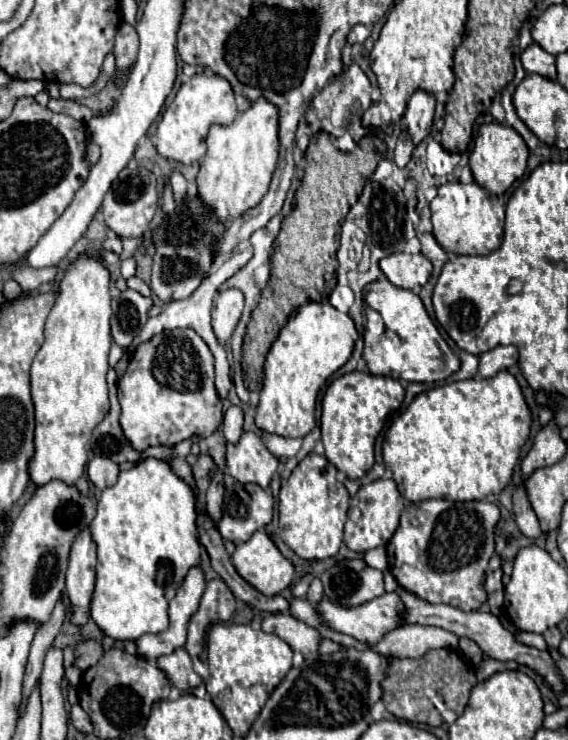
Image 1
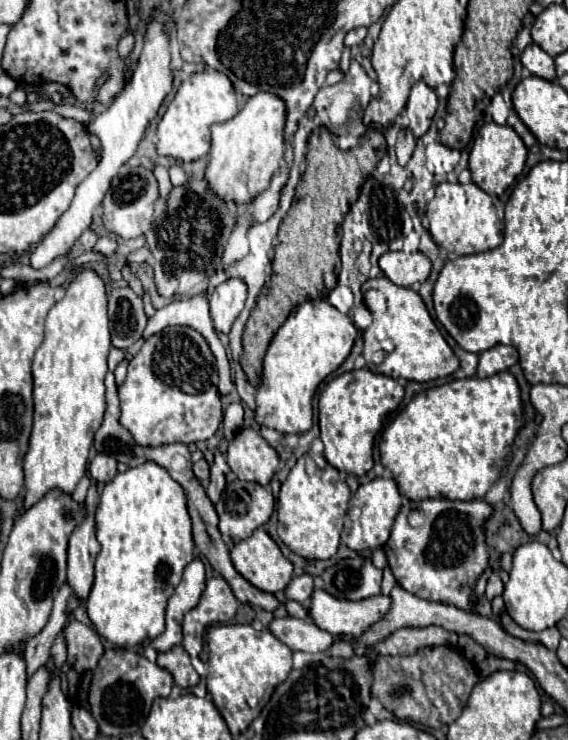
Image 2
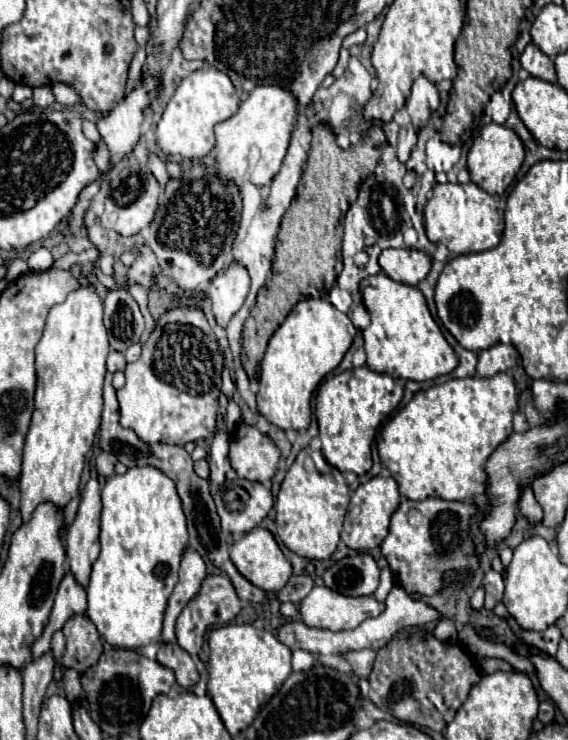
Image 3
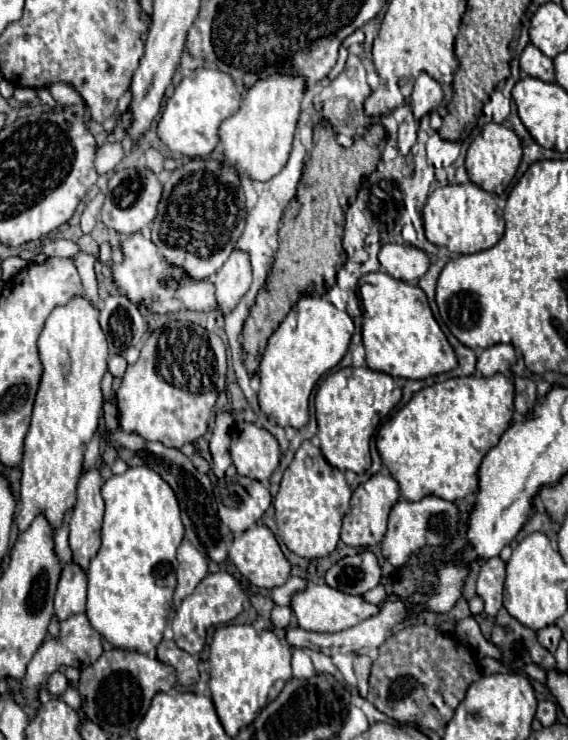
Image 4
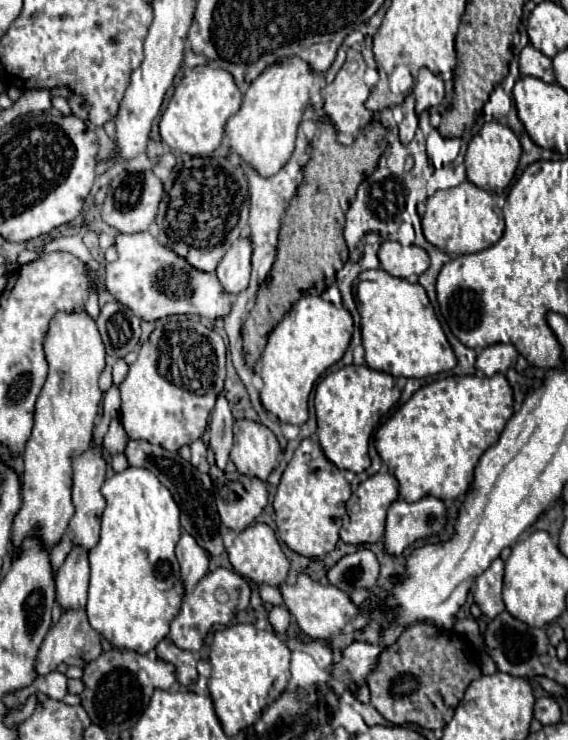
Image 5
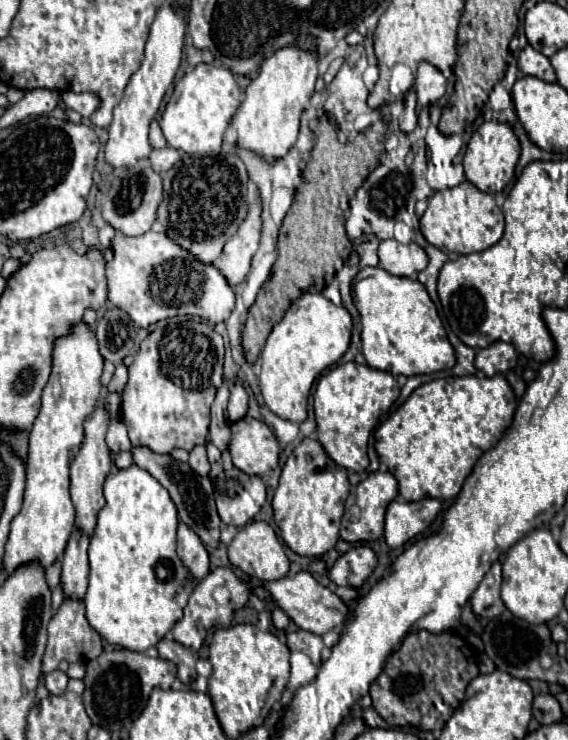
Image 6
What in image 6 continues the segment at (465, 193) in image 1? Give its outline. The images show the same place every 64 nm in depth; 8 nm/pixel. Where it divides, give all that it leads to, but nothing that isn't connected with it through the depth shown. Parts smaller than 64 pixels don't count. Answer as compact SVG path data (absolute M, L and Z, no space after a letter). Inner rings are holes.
M470 182L436 192L428 198L428 208L420 218L424 238L440 250L456 254L472 254L494 246L504 234L504 216L491 194L478 190Z

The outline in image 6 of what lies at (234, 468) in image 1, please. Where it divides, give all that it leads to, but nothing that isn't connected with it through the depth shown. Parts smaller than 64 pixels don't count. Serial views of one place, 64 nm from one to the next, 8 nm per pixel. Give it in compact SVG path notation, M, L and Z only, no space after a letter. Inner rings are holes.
M244 416L232 422L232 442L228 450L234 466L246 474L264 476L278 466L280 444L262 420Z

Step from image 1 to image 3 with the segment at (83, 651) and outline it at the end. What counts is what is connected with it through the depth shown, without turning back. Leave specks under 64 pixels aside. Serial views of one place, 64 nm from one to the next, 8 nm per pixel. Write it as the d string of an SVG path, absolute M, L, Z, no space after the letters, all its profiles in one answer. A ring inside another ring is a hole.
M76 614L64 624L62 632L66 636L66 654L60 664L72 664L80 674L96 666L102 654L102 640L96 626L84 614Z

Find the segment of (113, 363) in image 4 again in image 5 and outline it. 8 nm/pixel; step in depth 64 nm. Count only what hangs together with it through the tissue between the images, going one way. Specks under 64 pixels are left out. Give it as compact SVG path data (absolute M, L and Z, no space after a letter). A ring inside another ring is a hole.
M120 358L112 364L112 376L114 376L114 384L120 384L124 378L126 378L126 372L128 372L128 364Z

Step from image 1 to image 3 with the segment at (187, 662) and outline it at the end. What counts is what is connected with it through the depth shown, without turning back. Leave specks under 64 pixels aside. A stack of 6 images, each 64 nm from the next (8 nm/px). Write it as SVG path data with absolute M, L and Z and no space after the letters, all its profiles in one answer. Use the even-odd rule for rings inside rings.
M176 642L170 644L160 644L158 650L158 662L176 674L176 682L182 688L190 688L199 681L199 673L192 658L188 656L186 650L182 650Z

